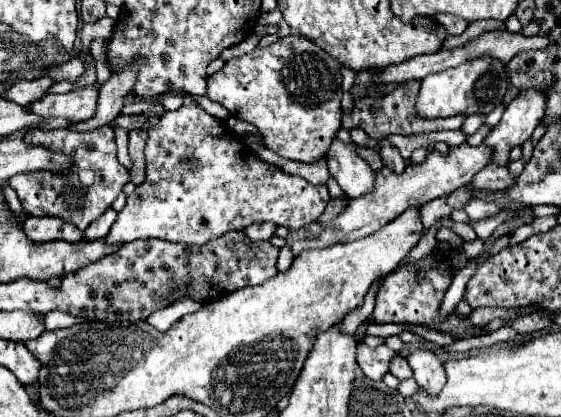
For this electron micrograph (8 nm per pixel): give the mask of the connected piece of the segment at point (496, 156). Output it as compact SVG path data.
M530 90L528 94L518 94L504 110L498 126L484 138L484 144L492 148L492 164L506 166L510 162L510 150L518 144L522 146L540 124L544 116L544 94Z

